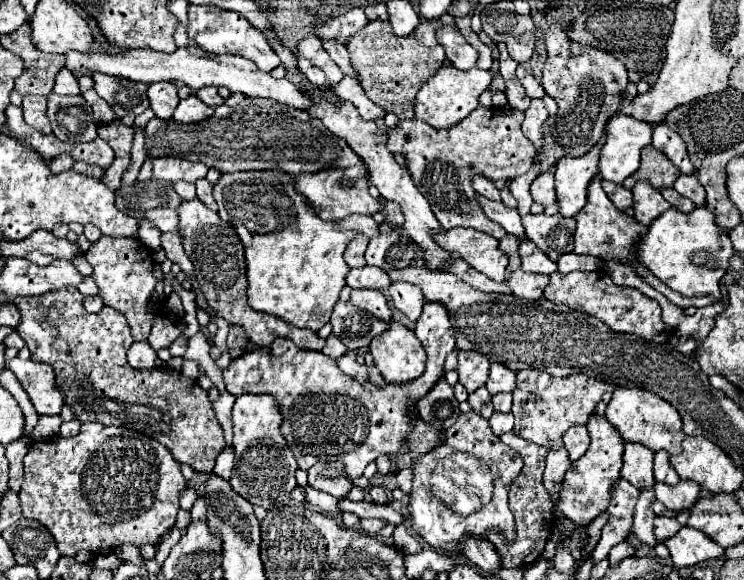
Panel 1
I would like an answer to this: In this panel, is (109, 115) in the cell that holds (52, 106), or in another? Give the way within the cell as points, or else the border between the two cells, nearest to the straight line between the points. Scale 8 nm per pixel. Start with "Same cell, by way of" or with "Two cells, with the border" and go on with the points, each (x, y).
Two cells, with the border (82, 94), (83, 97), (85, 97), (87, 103), (89, 103), (90, 107), (92, 108), (94, 121), (98, 126)

